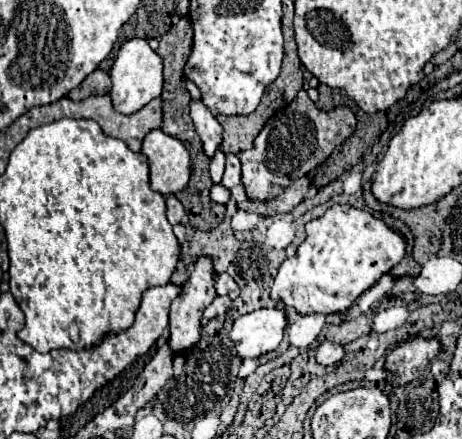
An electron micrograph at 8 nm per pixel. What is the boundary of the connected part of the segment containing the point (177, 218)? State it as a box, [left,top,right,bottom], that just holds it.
[166,196,186,224]

